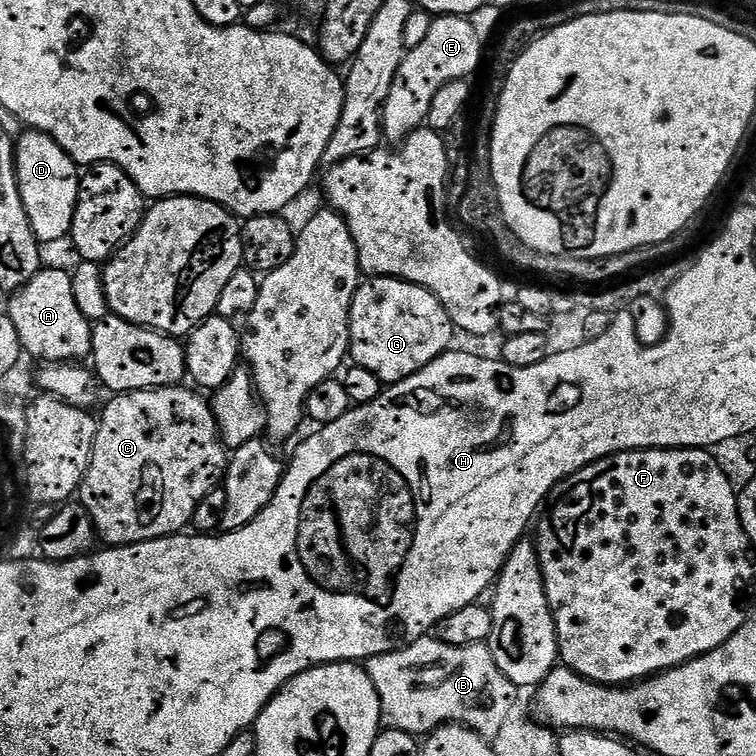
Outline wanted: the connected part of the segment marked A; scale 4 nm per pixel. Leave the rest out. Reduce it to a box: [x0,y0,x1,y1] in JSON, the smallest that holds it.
[6,267,93,365]

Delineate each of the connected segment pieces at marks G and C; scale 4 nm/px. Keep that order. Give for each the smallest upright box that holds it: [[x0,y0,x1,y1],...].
[[350,276,454,384],[78,387,230,545]]

